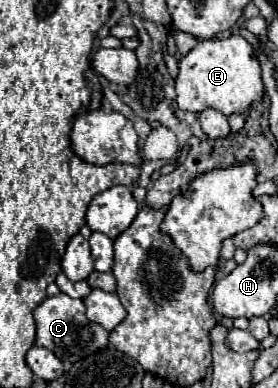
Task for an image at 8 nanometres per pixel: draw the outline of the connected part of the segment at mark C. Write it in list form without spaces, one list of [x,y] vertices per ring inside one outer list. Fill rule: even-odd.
[[[59,293],[55,297],[47,297],[35,311],[37,321],[37,339],[35,343],[53,351],[65,365],[77,363],[85,359],[87,355],[93,355],[101,349],[109,347],[109,331],[105,331],[101,325],[93,323],[85,315],[85,305],[81,299],[73,299],[65,293]]]

